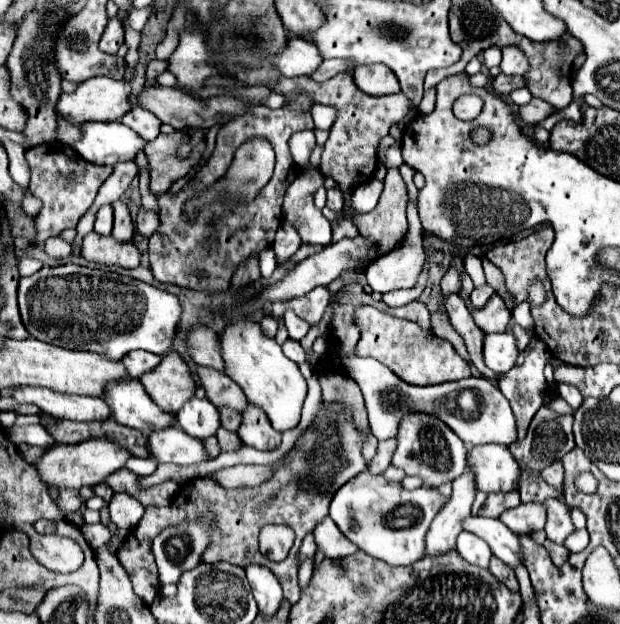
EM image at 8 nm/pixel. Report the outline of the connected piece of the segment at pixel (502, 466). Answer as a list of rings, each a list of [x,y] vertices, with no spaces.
[[[503,444],[473,446],[467,452],[467,466],[473,470],[475,484],[479,490],[487,494],[515,490],[513,486],[519,476],[519,464],[511,456],[507,446]]]

